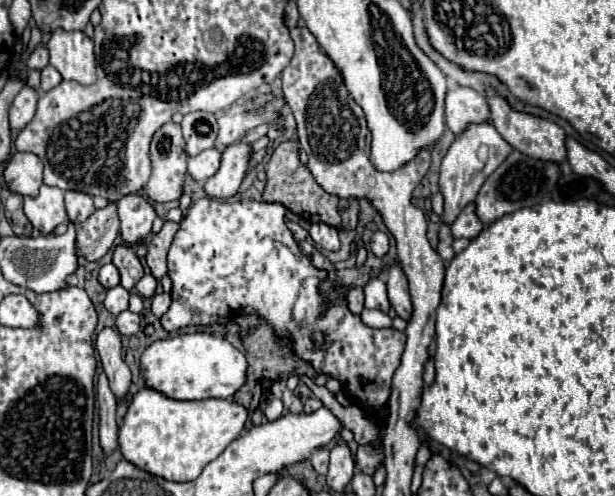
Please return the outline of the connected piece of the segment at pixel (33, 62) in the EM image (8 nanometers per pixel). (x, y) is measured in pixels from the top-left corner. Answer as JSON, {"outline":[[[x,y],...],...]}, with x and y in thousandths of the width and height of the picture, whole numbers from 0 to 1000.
{"outline":[[[59,93],[59,101],[49,109],[42,137],[46,141],[72,141],[78,133],[78,101],[72,93]]]}

